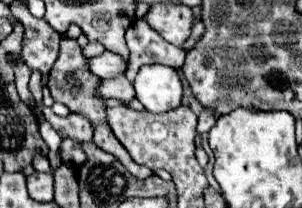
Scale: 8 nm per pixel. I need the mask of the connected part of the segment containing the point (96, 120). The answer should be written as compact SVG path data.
M62 37L60 39L60 53L58 53L58 59L50 71L50 77L48 77L48 89L52 93L52 99L56 103L62 103L66 105L72 113L80 113L84 115L92 125L94 125L94 143L98 147L102 147L104 151L112 153L116 159L120 159L120 163L124 163L124 167L132 173L134 179L138 181L144 181L152 175L152 171L144 165L138 165L134 163L134 159L128 155L128 151L124 151L122 143L112 135L112 131L108 129L108 123L106 123L106 107L104 107L104 97L100 97L98 93L98 87L100 87L100 77L96 77L94 73L88 71L88 57L84 57L82 53L82 47L78 45L76 39L72 37Z

